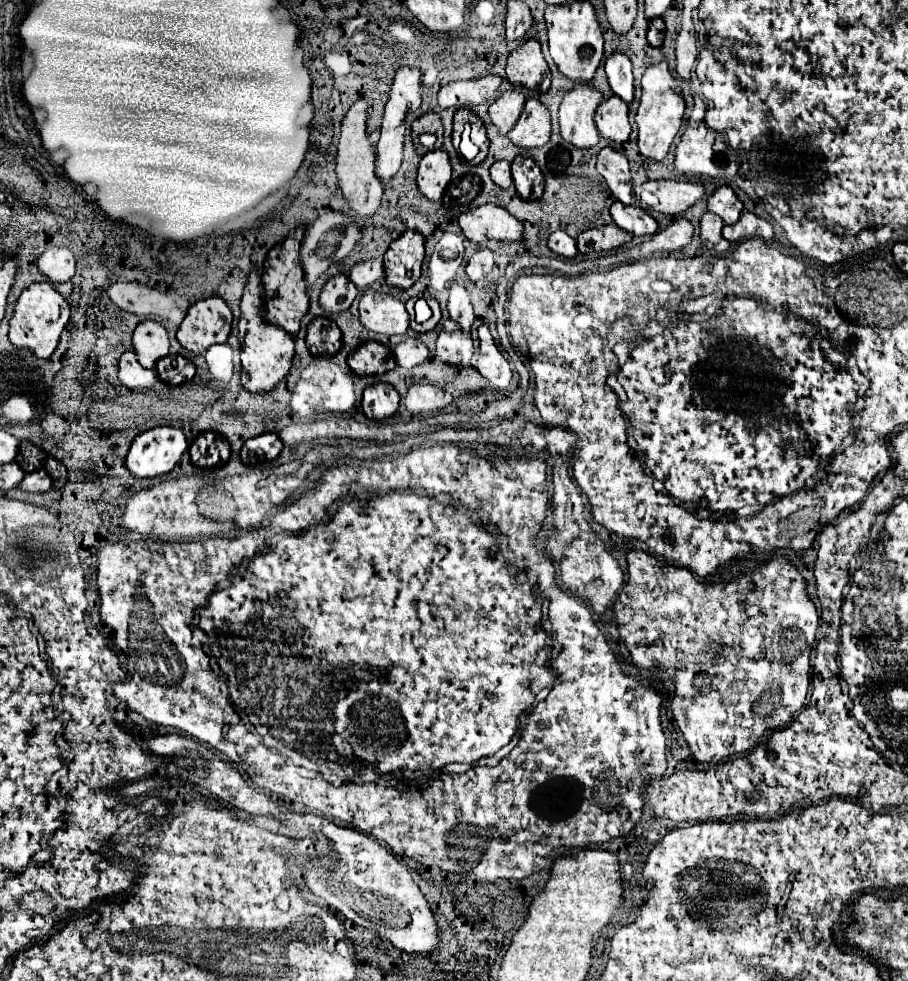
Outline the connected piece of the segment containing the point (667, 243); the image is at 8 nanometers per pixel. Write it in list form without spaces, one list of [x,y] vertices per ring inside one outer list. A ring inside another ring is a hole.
[[[687,219],[673,221],[667,229],[651,237],[653,251],[679,251],[693,239],[693,225]]]

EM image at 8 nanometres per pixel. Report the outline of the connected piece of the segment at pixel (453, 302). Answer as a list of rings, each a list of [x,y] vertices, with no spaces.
[[[459,283],[451,285],[447,309],[449,309],[449,317],[453,321],[457,321],[457,325],[461,325],[461,329],[465,329],[465,333],[469,333],[471,325],[475,321],[475,313],[473,313],[467,289],[463,285],[459,285]]]

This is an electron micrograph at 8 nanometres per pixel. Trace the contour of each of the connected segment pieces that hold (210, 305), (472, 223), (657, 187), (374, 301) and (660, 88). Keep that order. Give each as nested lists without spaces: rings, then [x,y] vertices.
[[[209,297],[189,307],[179,331],[177,341],[193,353],[205,353],[209,345],[225,343],[231,331],[231,309],[221,297]]]
[[[487,203],[463,213],[459,217],[459,225],[463,235],[473,243],[481,243],[483,239],[507,243],[523,241],[523,225],[507,209],[495,203]]]
[[[670,179],[649,180],[641,185],[640,191],[639,200],[643,207],[652,207],[667,215],[687,211],[705,195],[703,185]]]
[[[373,289],[363,293],[359,303],[361,325],[373,333],[395,337],[405,335],[409,329],[409,315],[405,311],[405,303]]]
[[[665,61],[651,65],[643,75],[641,85],[643,85],[643,95],[641,95],[637,115],[635,115],[635,121],[639,127],[639,151],[649,159],[661,161],[661,159],[665,159],[665,155],[681,127],[683,115],[685,115],[685,99],[681,95],[679,85],[673,81]]]

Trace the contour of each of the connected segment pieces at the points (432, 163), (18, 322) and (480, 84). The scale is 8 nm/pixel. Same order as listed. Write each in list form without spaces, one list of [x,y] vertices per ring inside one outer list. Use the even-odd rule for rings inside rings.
[[[429,151],[423,155],[417,173],[417,187],[429,201],[439,201],[451,181],[451,163],[447,151]]]
[[[33,283],[17,299],[15,313],[9,321],[9,341],[17,347],[33,351],[37,359],[49,359],[59,343],[59,335],[71,317],[67,301],[51,287],[51,283]]]
[[[489,75],[471,81],[453,81],[443,85],[439,91],[439,107],[475,107],[485,101],[493,101],[497,97],[497,89],[501,85],[501,77]]]

